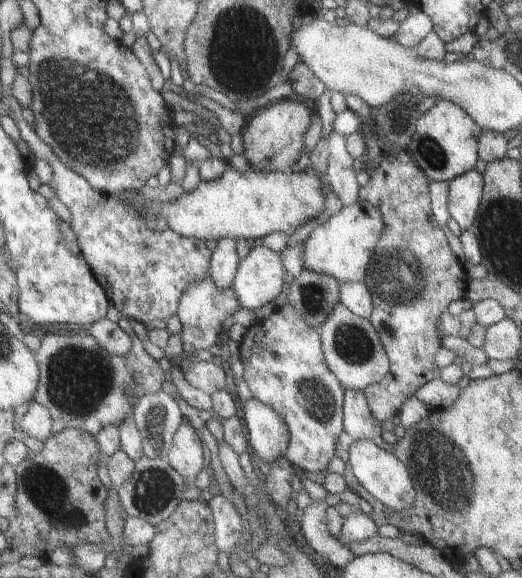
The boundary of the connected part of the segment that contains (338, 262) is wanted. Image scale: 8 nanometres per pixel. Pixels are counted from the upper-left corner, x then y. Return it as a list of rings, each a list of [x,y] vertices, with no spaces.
[[[360,199],[356,205],[343,206],[328,222],[318,226],[307,239],[305,269],[330,275],[340,281],[364,282],[368,277],[378,243],[386,233],[386,218],[376,204]]]

